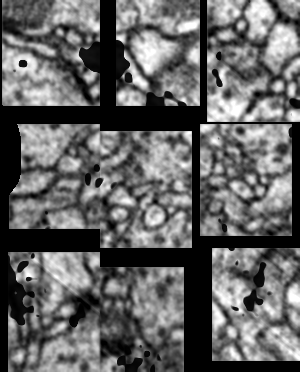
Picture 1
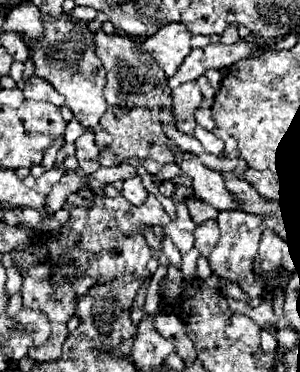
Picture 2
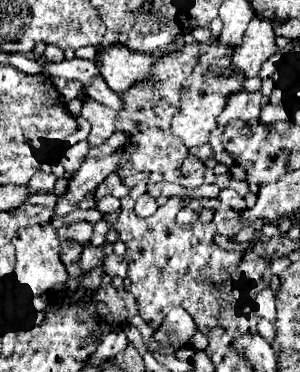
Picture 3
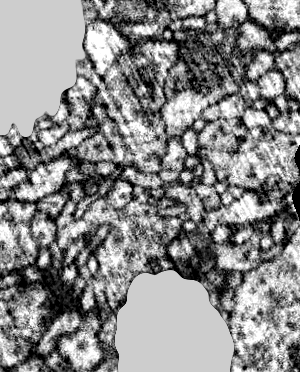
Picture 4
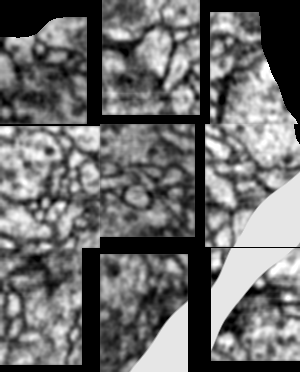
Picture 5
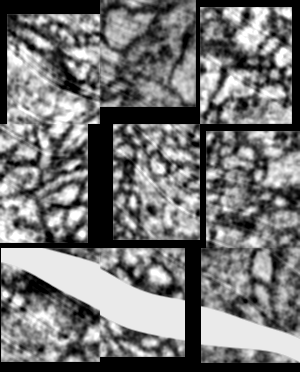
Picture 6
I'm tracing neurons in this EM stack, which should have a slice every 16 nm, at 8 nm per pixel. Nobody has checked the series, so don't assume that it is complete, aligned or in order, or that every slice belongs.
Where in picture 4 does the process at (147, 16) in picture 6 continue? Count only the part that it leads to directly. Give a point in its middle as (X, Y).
(103, 43)

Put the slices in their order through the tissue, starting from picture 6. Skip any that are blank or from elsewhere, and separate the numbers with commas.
6, 3, 1, 5, 2, 4

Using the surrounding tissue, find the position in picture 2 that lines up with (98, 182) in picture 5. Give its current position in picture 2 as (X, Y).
(94, 159)

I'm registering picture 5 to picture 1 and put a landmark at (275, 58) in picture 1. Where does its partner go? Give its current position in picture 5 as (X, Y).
(7, 85)

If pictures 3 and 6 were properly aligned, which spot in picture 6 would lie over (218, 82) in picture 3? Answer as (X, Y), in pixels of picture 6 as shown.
(217, 57)

